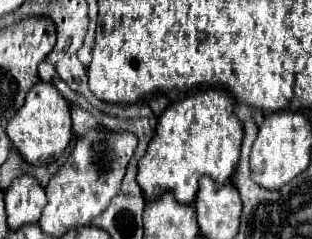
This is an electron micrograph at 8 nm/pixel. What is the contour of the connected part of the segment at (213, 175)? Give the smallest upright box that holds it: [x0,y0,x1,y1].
[136,89,244,205]

